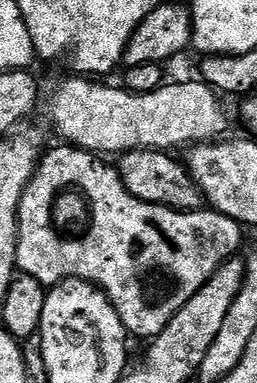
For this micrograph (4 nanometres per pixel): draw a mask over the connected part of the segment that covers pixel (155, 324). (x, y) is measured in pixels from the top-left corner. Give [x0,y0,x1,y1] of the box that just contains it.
[16,146,241,338]

